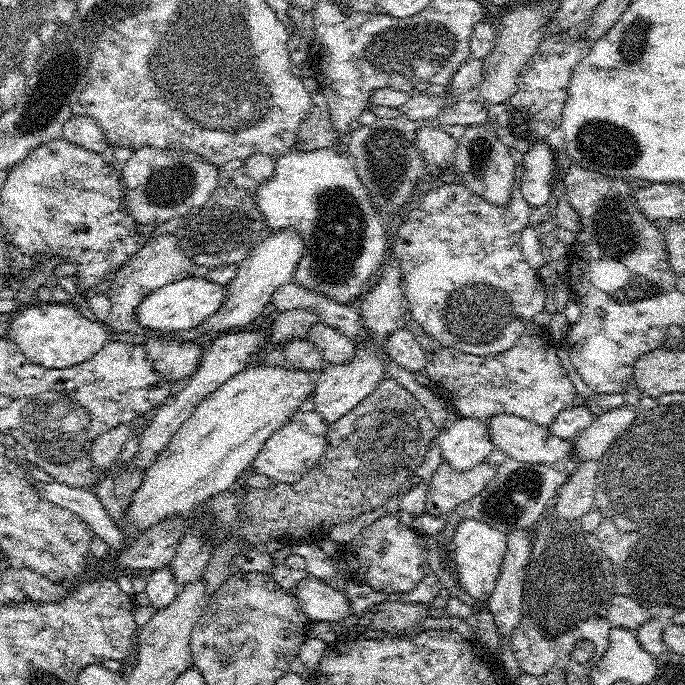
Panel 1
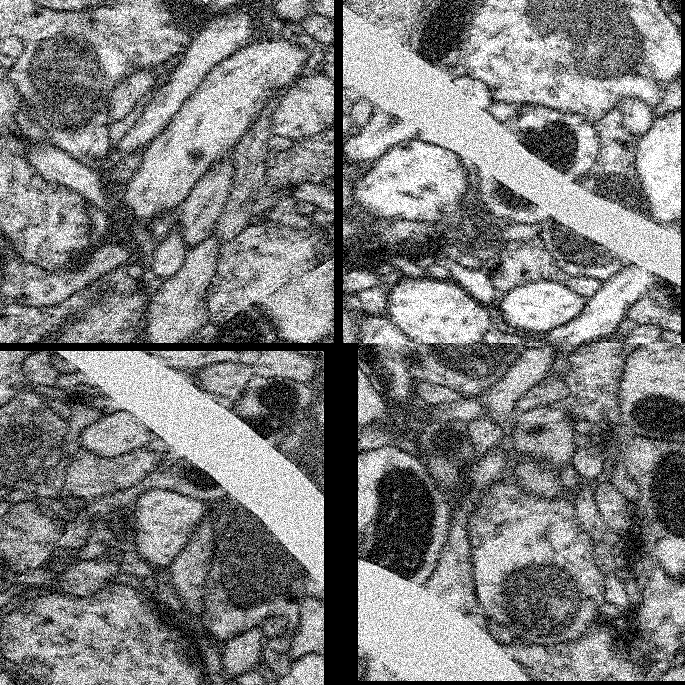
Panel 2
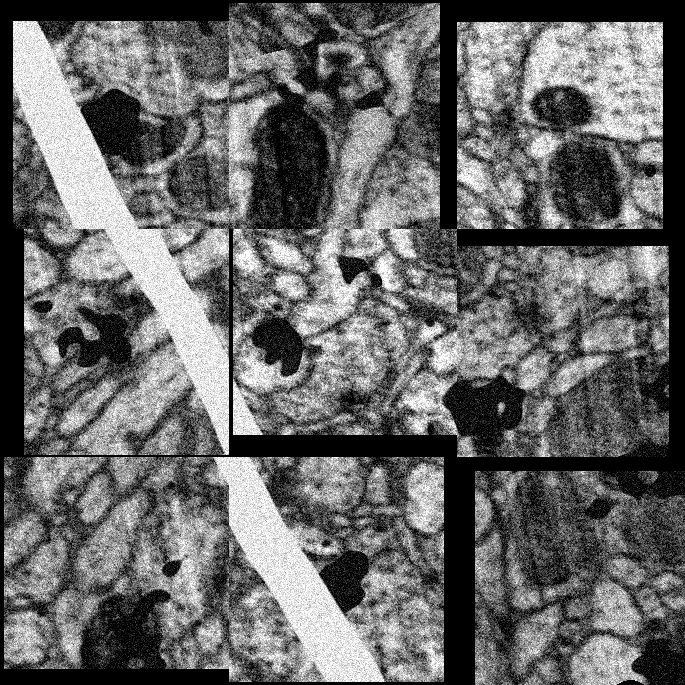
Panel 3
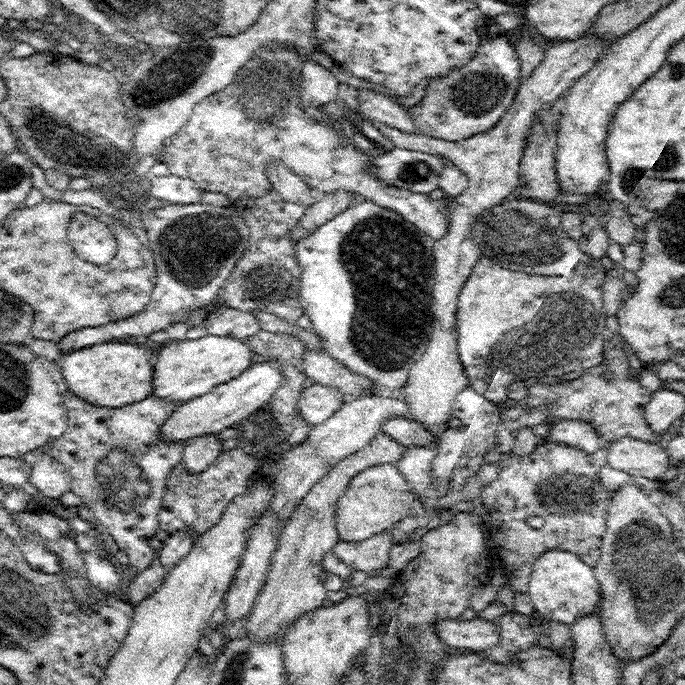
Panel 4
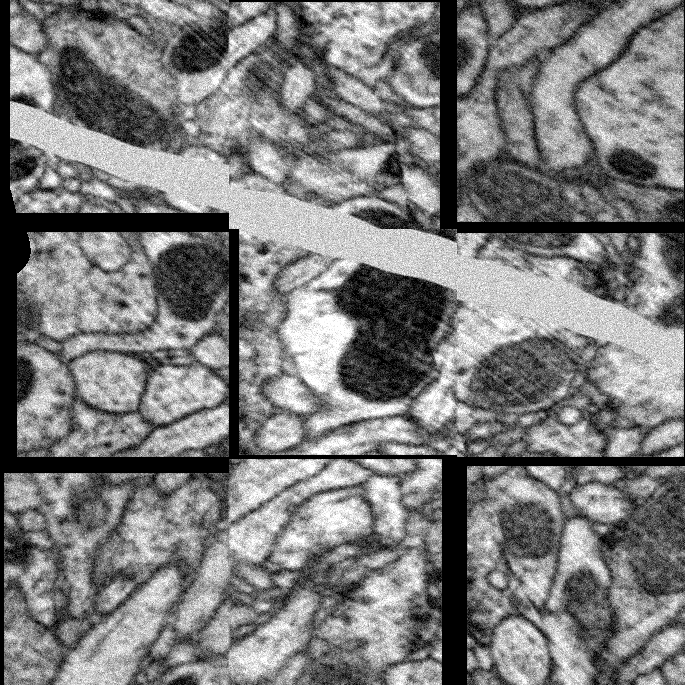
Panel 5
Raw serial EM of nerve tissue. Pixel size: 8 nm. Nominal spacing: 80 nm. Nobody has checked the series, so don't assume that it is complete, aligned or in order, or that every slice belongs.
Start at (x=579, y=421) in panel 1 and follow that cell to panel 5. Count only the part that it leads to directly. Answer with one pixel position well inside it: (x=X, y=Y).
(x=623, y=443)

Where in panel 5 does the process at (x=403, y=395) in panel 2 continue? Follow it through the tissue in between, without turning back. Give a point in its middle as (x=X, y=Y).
(x=431, y=68)

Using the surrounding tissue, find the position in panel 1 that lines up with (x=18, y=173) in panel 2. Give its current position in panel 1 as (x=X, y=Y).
(x=6, y=493)

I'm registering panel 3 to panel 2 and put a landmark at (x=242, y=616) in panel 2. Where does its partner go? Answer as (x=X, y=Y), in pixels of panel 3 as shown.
(x=540, y=597)

